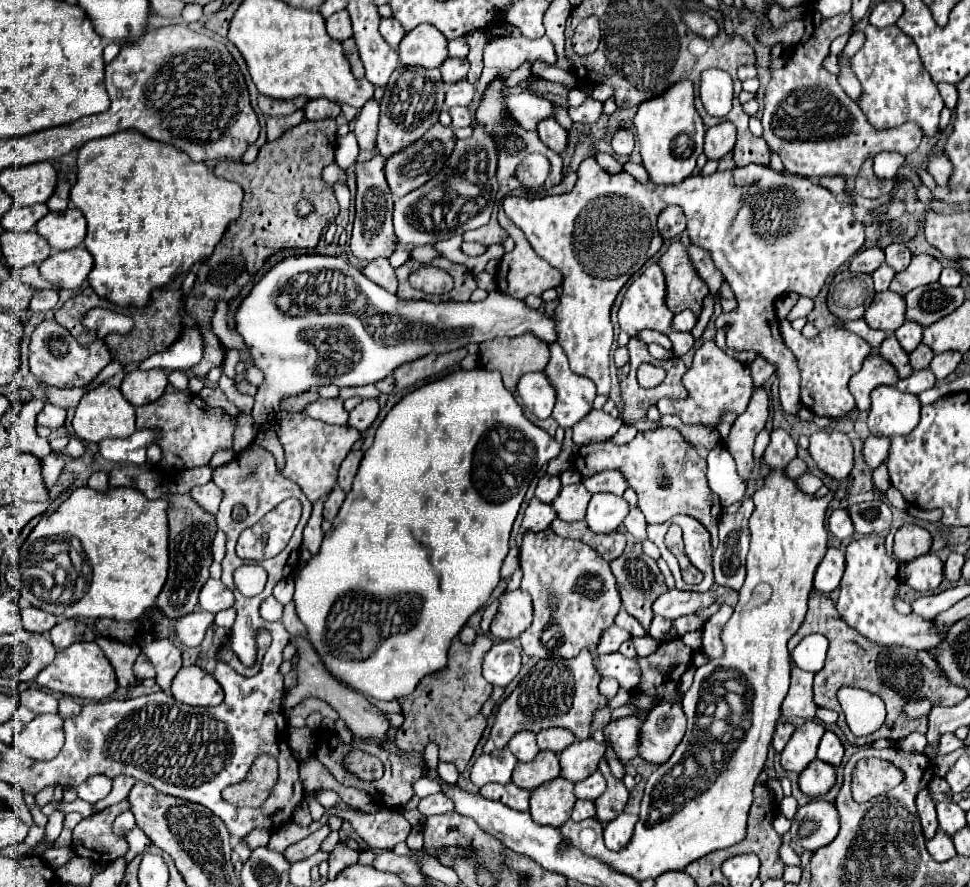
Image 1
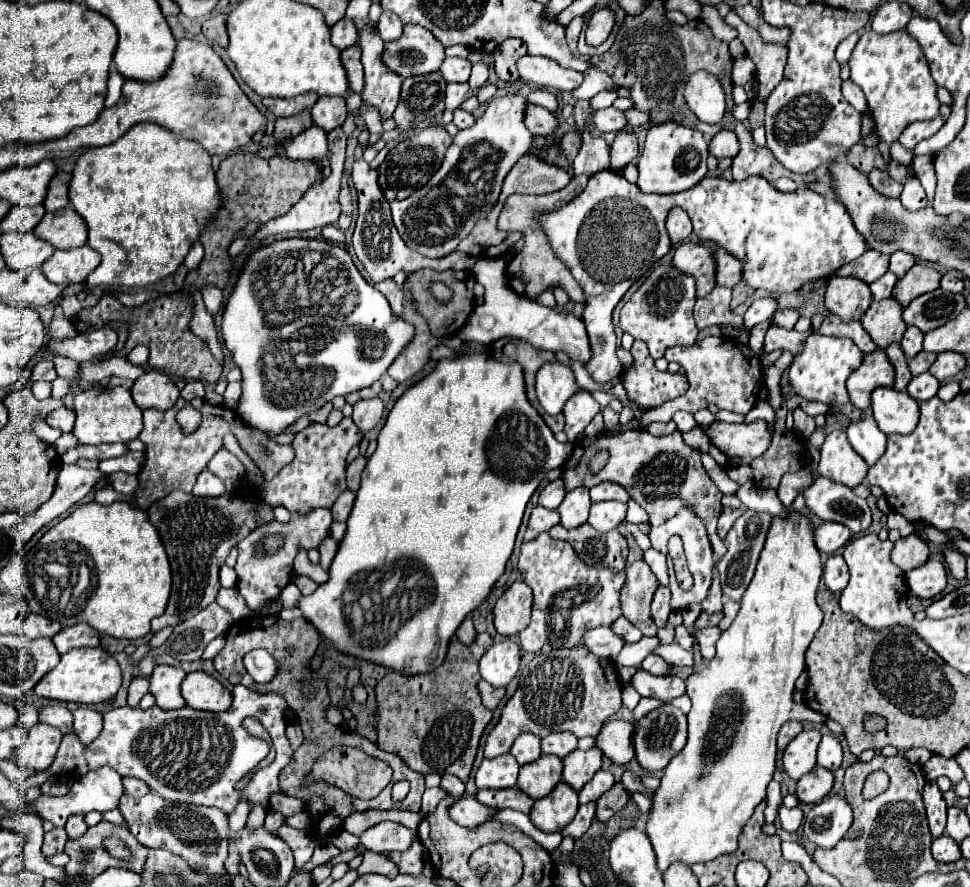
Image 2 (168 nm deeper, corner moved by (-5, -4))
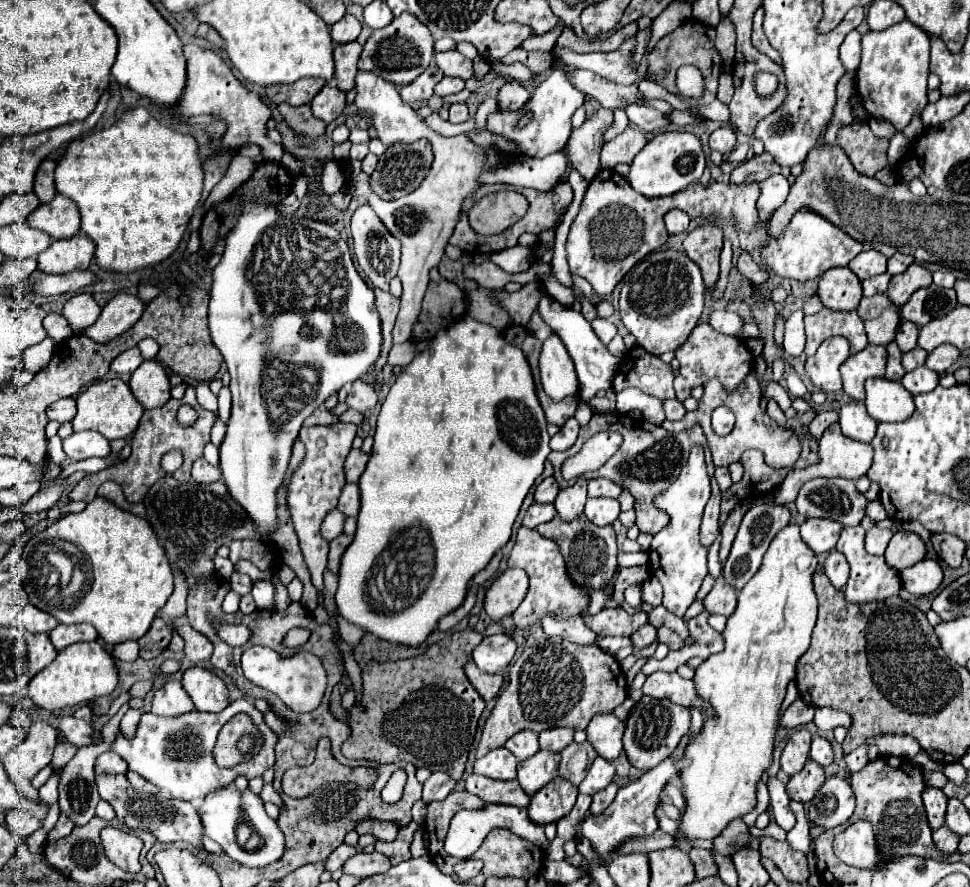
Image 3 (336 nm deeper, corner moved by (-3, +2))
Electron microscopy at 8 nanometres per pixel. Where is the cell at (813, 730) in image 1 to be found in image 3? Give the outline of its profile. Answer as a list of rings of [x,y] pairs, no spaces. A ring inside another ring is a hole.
[[[806,728],[792,732],[792,736],[780,756],[780,768],[788,776],[792,776],[804,768],[804,762],[808,760],[808,752],[810,752],[810,742],[812,742],[812,734]]]

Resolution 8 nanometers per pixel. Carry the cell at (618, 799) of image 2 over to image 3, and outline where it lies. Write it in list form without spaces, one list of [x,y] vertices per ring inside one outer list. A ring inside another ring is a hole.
[[[612,782],[610,786],[606,786],[604,790],[600,790],[600,792],[596,792],[594,796],[592,796],[592,804],[590,804],[590,814],[600,814],[600,812],[604,812],[610,804],[612,804],[612,800],[614,800],[614,796],[616,796],[616,792],[618,792],[618,786]]]

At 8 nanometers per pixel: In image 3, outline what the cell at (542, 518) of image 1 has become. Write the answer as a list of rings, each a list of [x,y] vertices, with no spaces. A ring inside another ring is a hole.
[[[534,502],[534,504],[528,508],[522,524],[524,524],[526,528],[536,528],[536,526],[542,524],[542,522],[550,522],[554,516],[556,516],[554,504],[536,504],[536,502]]]

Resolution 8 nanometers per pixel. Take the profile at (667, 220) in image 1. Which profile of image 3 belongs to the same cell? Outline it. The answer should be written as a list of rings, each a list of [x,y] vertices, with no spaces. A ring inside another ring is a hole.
[[[670,210],[666,216],[664,216],[664,222],[666,222],[666,228],[670,234],[682,234],[688,230],[688,214],[684,210]]]

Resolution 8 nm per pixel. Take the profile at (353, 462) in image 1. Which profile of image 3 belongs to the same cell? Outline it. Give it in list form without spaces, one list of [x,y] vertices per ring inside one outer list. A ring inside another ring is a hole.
[[[350,450],[346,462],[344,462],[344,472],[346,472],[346,482],[358,482],[364,468],[368,462],[368,454],[362,450]]]

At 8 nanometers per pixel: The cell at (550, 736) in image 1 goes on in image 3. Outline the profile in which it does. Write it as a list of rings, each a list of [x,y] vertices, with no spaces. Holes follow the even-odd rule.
[[[552,728],[540,732],[540,748],[546,750],[546,746],[568,746],[572,742],[574,730],[570,728]]]

